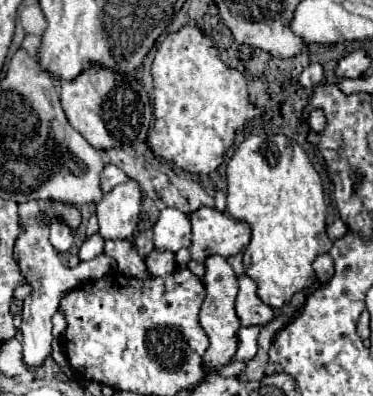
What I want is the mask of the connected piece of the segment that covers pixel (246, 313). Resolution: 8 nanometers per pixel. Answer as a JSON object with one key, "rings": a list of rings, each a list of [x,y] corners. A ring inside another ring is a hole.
{"rings":[[[247,275],[239,277],[239,295],[235,301],[241,325],[265,325],[273,319],[273,309],[263,305],[255,293],[255,283]]]}

